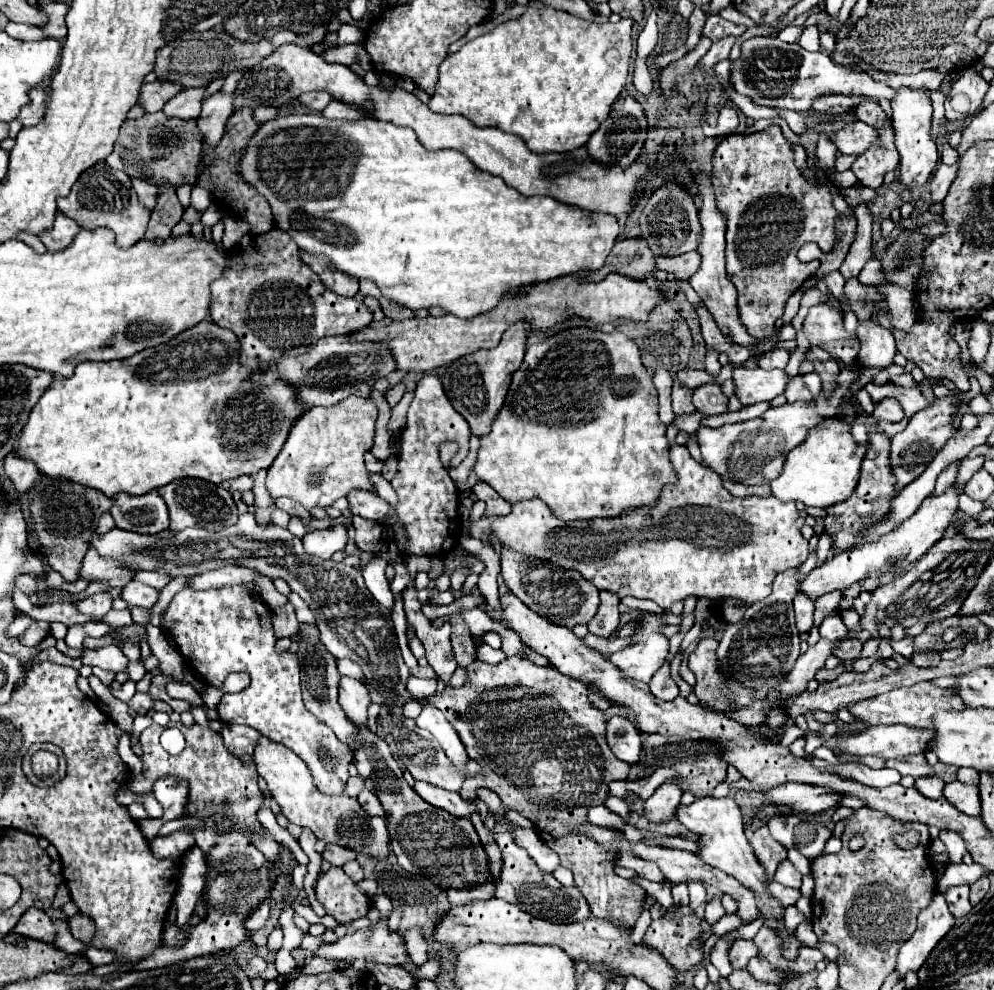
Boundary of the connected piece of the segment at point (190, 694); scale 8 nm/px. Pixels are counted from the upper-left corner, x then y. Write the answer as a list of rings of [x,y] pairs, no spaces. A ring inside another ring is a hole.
[[[168,683],[166,690],[172,698],[186,700],[188,702],[192,702],[193,700],[193,702],[198,703],[199,706],[200,702],[202,702],[198,693],[191,686],[180,683]]]

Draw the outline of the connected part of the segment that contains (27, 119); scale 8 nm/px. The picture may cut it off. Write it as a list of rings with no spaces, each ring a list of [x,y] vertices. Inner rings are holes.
[[[34,86],[34,90],[30,90],[30,104],[26,104],[20,114],[18,120],[24,126],[34,126],[44,118],[44,102],[46,102],[46,90],[42,90],[42,86]]]

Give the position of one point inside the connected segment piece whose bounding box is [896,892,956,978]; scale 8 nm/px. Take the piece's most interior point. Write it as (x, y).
(935, 922)

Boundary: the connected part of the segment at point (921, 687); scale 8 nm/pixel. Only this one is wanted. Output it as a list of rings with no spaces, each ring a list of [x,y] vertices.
[[[918,682],[910,688],[896,688],[886,694],[862,700],[850,706],[850,712],[868,724],[906,724],[912,728],[934,728],[934,714],[938,710],[964,710],[962,698],[954,694],[954,688],[938,688],[932,682]]]

